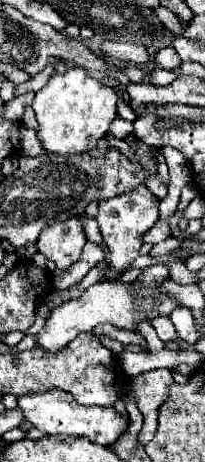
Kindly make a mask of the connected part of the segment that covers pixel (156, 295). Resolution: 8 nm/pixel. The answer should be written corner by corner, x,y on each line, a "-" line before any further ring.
105,280
95,286
89,286
79,298
71,298
67,302
57,304
57,308
51,310
51,316
45,324
45,328
37,334
37,344
51,352
61,350
67,346
79,332
91,332
91,328
99,324
113,324
115,328
127,328
137,330
137,324
143,320
151,320
155,316
169,316
171,310
179,308
171,296
163,294
163,282
153,284
139,284
135,282
123,282
123,280

